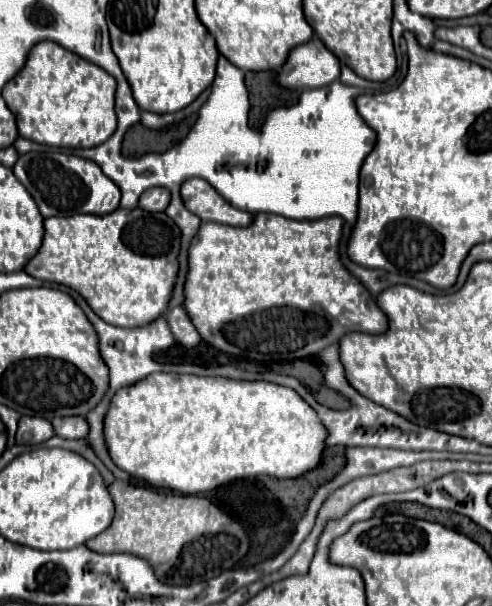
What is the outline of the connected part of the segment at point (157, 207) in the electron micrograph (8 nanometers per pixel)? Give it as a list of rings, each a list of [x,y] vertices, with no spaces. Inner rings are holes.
[[[165,187],[147,189],[139,199],[139,207],[145,211],[165,211],[167,203],[171,203],[171,191]]]

